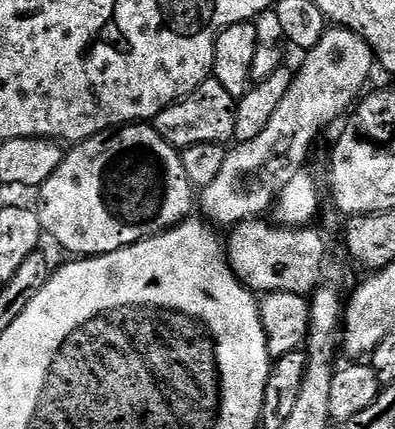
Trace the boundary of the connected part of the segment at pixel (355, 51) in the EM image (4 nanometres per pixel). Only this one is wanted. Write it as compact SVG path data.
M339 27L325 28L322 39L318 39L318 47L307 50L303 57L304 62L301 63L300 70L295 70L290 83L290 91L286 91L286 96L282 98L278 111L274 111L266 131L260 132L249 141L233 144L228 149L226 163L221 173L215 177L214 183L199 190L198 209L205 213L203 216L213 226L235 227L242 221L263 218L264 212L267 209L269 212L275 206L276 199L286 187L286 183L290 183L290 179L294 179L294 175L298 175L307 166L304 164L308 161L308 152L311 151L312 144L319 139L320 132L331 121L339 122L357 104L358 98L365 92L364 84L367 83L372 68L375 70L378 65L376 55L366 43L366 39L362 39L354 31Z

